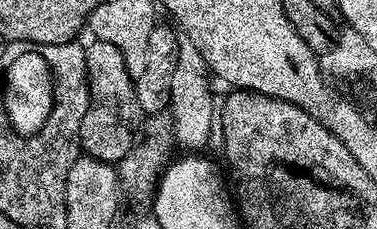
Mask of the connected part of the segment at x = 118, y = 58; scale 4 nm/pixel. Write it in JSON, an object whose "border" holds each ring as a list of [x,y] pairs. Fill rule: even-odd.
{"border":[[[97,40],[94,43],[94,48],[91,47],[86,51],[85,54],[85,70],[89,78],[89,109],[87,114],[83,114],[83,122],[81,123],[81,147],[83,149],[84,155],[93,156],[97,160],[105,160],[109,164],[116,165],[118,160],[121,160],[129,153],[133,148],[133,142],[137,139],[139,135],[139,129],[143,123],[143,113],[139,102],[137,101],[137,89],[135,87],[134,77],[130,76],[127,66],[123,62],[123,54],[119,54],[119,50],[115,46],[111,46],[111,42],[103,42],[102,40]]]}

